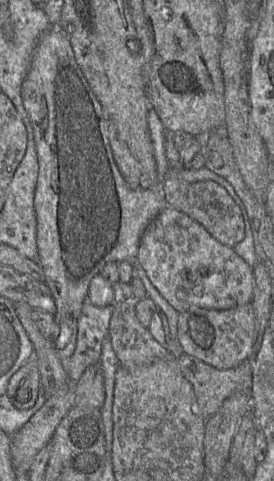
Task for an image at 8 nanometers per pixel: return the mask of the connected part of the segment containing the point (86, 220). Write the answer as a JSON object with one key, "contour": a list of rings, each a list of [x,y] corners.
{"contour":[[[57,27],[45,32],[35,48],[21,97],[33,129],[38,162],[34,196],[37,219],[39,264],[55,300],[55,338],[58,357],[66,361],[75,350],[77,324],[89,284],[109,262],[136,260],[143,233],[153,219],[166,208],[162,189],[131,188],[113,158],[108,139],[108,119],[81,71],[68,35]]]}

